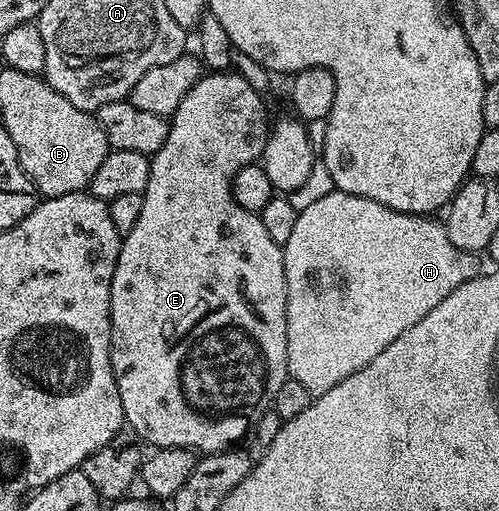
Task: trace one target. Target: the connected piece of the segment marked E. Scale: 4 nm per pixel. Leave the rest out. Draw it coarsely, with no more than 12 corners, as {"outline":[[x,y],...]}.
{"outline":[[201,74],[110,289],[125,424],[226,451],[289,379],[284,248],[232,179],[265,96]]}

